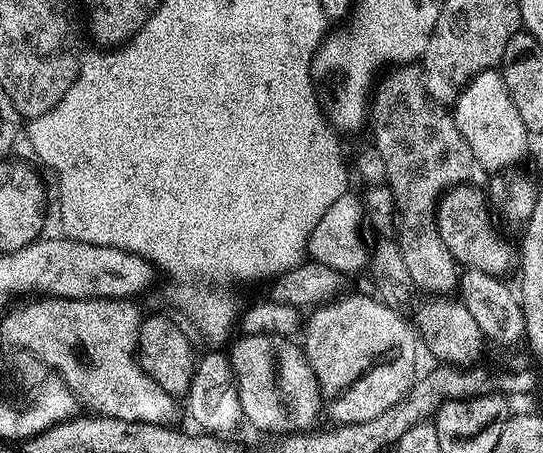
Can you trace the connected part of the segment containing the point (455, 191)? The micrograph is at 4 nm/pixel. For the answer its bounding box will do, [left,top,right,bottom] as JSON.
[438,183,516,277]

